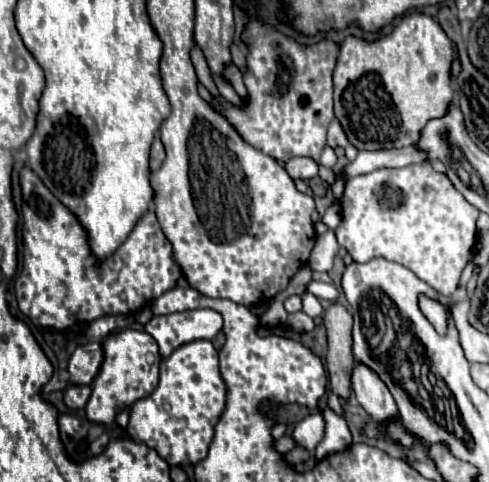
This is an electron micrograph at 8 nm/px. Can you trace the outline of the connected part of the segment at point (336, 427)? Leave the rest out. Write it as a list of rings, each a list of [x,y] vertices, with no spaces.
[[[328,407],[322,411],[322,415],[326,419],[326,433],[324,433],[324,439],[318,443],[318,447],[314,451],[318,461],[324,459],[326,455],[344,451],[352,443],[350,429],[348,429],[346,421],[340,415],[334,415],[334,411],[330,411]]]

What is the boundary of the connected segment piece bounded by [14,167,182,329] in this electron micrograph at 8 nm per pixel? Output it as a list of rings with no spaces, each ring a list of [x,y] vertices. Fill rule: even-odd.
[[[20,169],[22,187],[22,243],[24,265],[16,277],[16,299],[20,311],[36,327],[70,329],[80,323],[90,323],[102,315],[136,313],[144,305],[172,289],[182,277],[172,259],[172,247],[158,227],[158,219],[148,211],[132,229],[118,251],[102,265],[96,265],[90,255],[86,231],[78,227],[78,219],[50,195],[48,187],[30,171]]]

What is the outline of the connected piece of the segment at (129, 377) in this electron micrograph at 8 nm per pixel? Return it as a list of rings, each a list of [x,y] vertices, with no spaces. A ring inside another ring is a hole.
[[[126,329],[122,333],[108,335],[100,341],[100,345],[104,349],[104,361],[100,365],[100,373],[90,385],[92,395],[86,403],[86,417],[102,425],[114,425],[114,419],[122,409],[130,407],[142,397],[148,397],[158,385],[160,353],[158,343],[154,343],[154,337],[146,331],[136,329]]]

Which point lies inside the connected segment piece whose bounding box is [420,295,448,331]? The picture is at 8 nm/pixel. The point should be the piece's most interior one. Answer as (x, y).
(432, 309)

